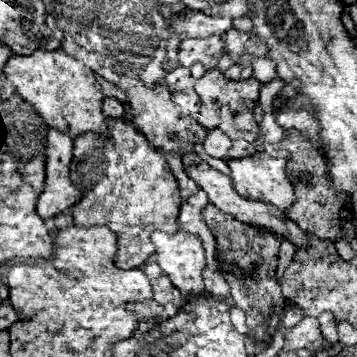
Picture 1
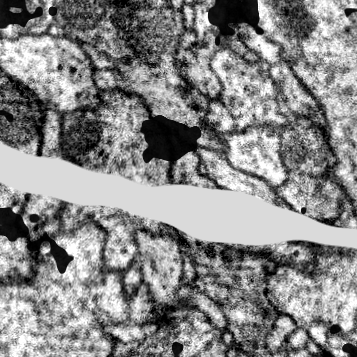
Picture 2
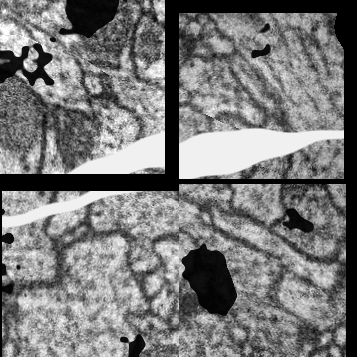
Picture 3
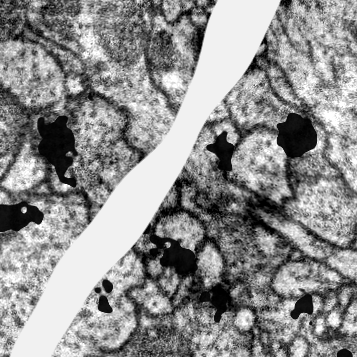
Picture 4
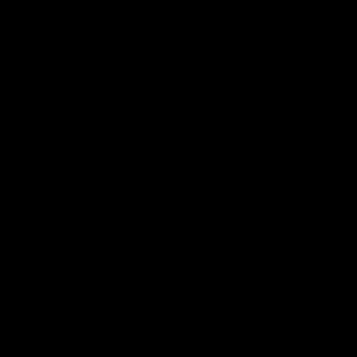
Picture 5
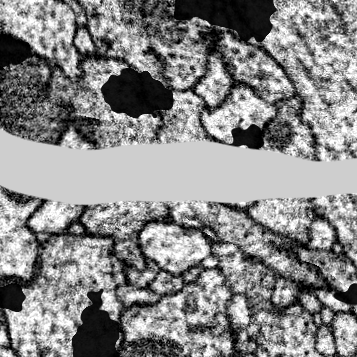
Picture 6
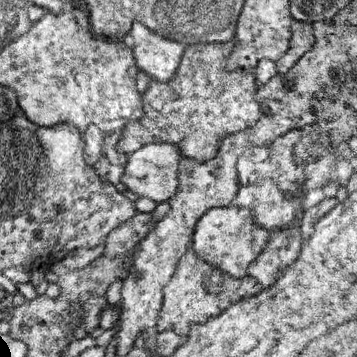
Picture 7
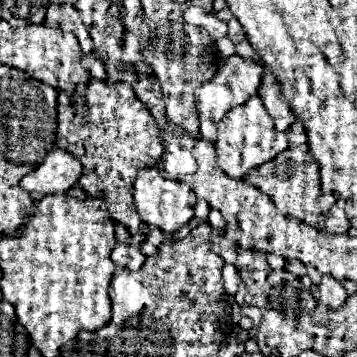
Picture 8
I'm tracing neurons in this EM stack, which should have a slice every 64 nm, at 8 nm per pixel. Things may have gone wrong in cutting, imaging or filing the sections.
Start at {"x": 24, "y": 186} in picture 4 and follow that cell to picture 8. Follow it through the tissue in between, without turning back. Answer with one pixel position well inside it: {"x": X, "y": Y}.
{"x": 60, "y": 172}

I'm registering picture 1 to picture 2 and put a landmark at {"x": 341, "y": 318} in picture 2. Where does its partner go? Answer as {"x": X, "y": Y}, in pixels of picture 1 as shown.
{"x": 351, "y": 304}

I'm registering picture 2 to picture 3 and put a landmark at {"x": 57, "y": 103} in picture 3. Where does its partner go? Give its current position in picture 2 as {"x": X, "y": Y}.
{"x": 63, "y": 102}

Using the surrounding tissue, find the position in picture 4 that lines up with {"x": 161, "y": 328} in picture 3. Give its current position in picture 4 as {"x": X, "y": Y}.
{"x": 164, "y": 314}

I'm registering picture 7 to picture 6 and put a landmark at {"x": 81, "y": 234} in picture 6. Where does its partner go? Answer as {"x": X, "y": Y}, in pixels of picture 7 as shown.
{"x": 136, "y": 85}

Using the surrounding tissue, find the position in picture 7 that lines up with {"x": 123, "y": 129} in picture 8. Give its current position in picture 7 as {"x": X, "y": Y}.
{"x": 219, "y": 110}

